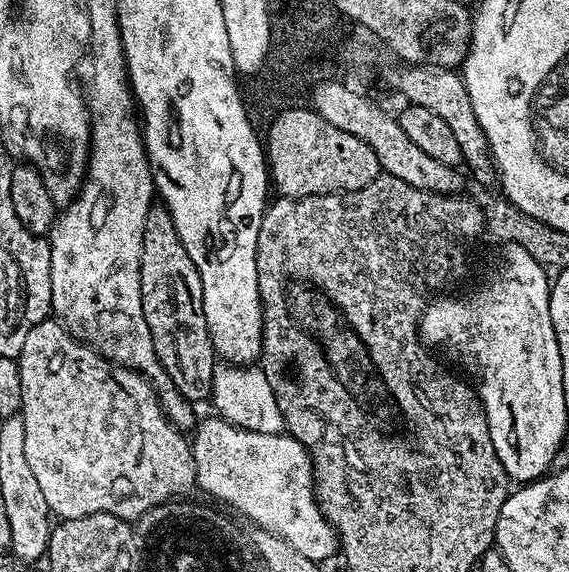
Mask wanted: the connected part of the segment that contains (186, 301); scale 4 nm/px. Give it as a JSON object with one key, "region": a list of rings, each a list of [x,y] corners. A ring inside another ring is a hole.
{"region":[[[164,205],[150,207],[143,221],[139,281],[143,317],[147,317],[147,329],[151,329],[151,341],[167,377],[190,403],[197,405],[200,399],[208,400],[213,394],[215,352],[203,313],[203,285]]]}

